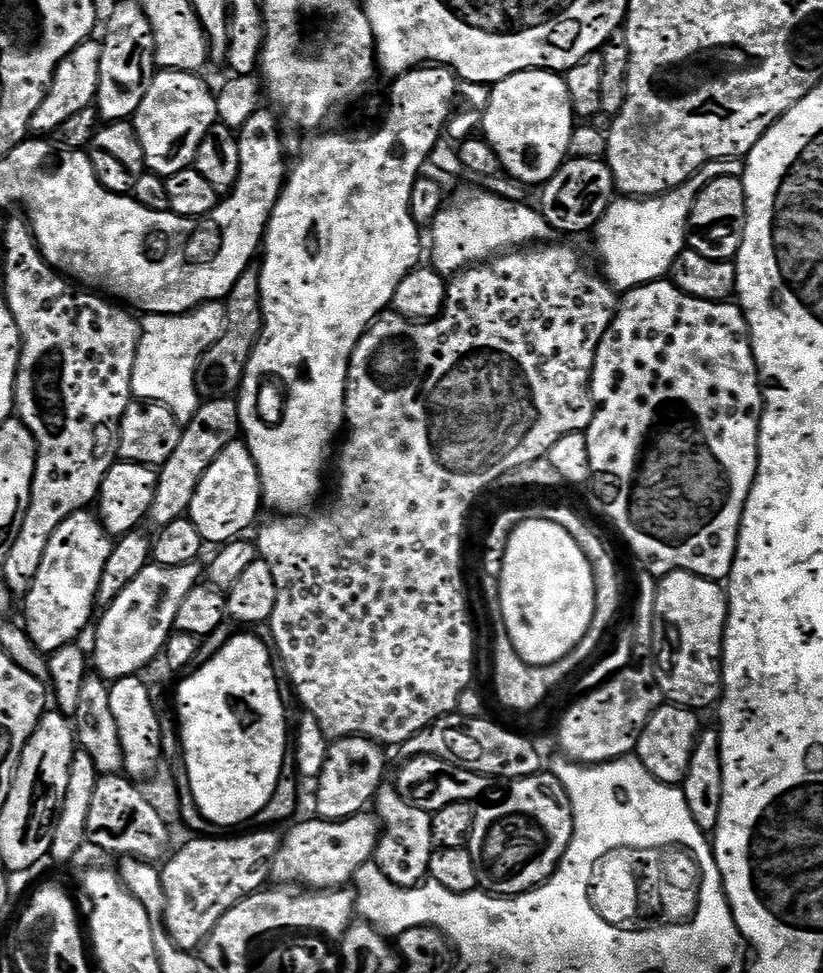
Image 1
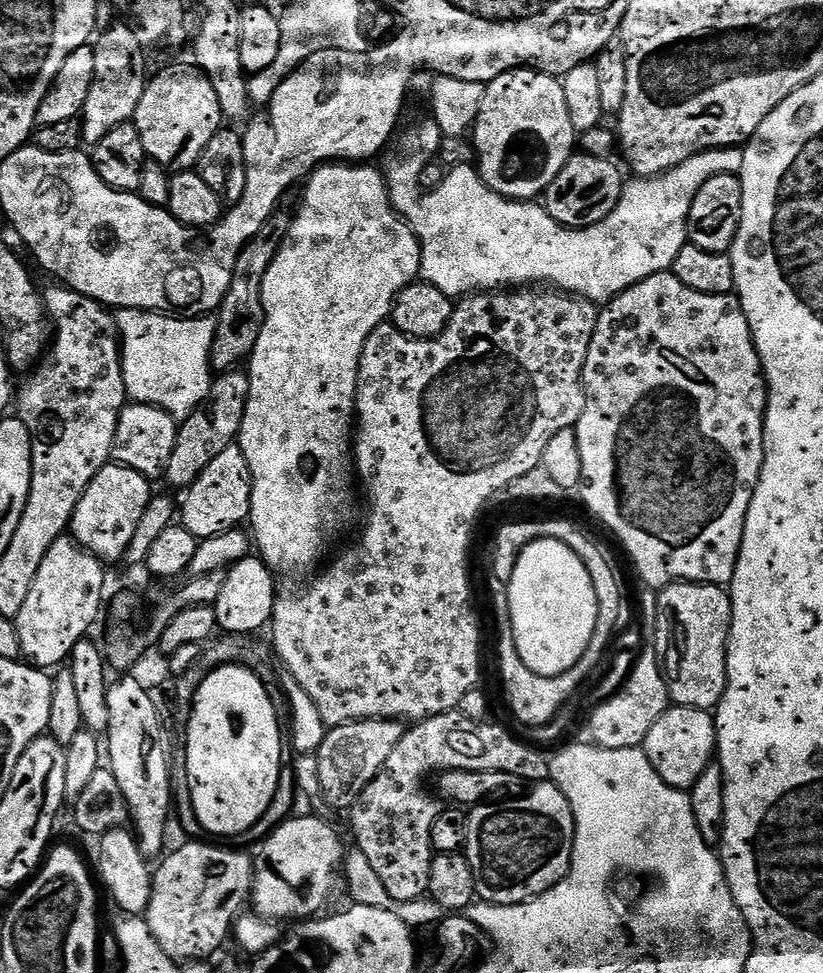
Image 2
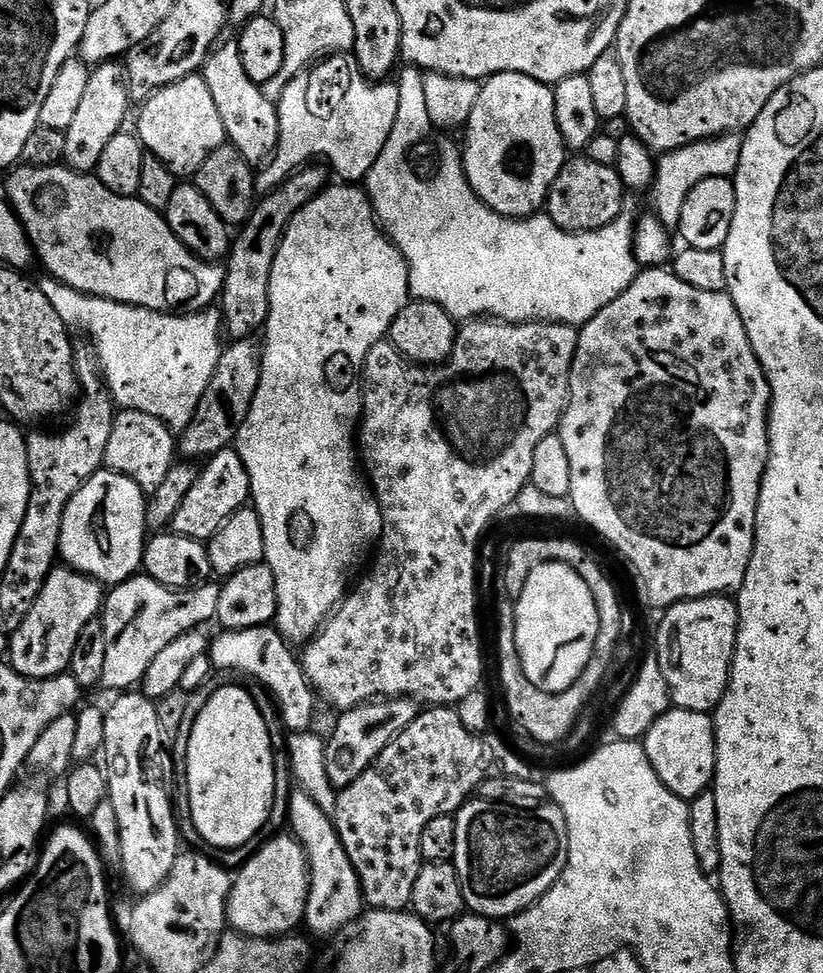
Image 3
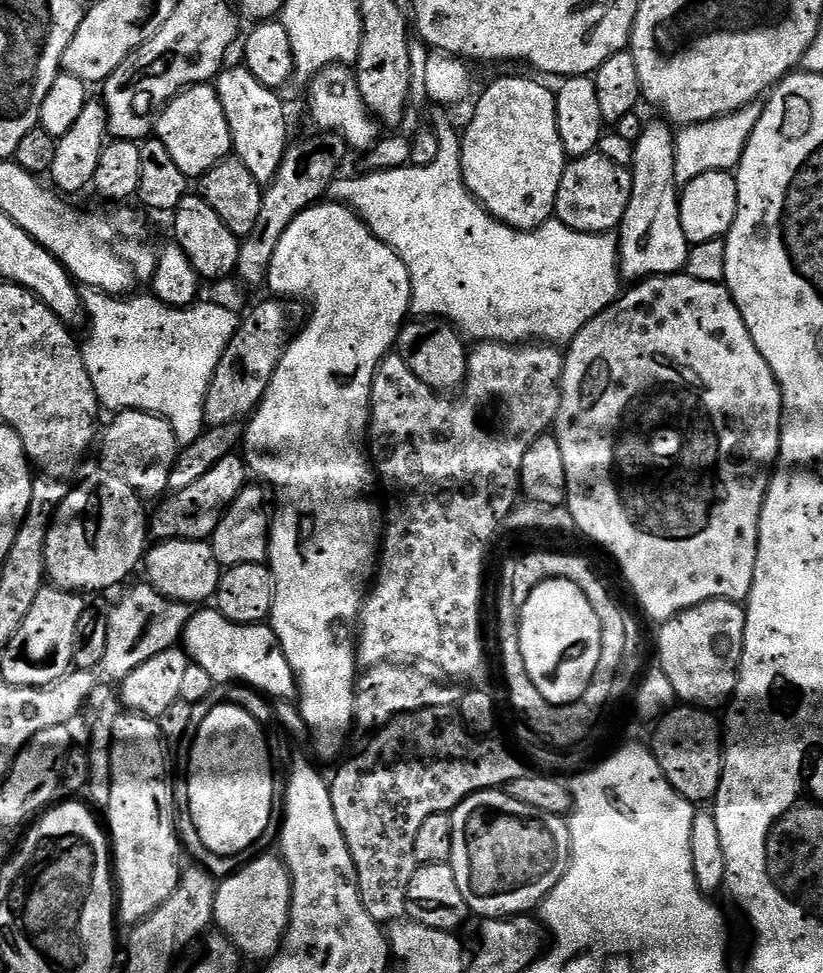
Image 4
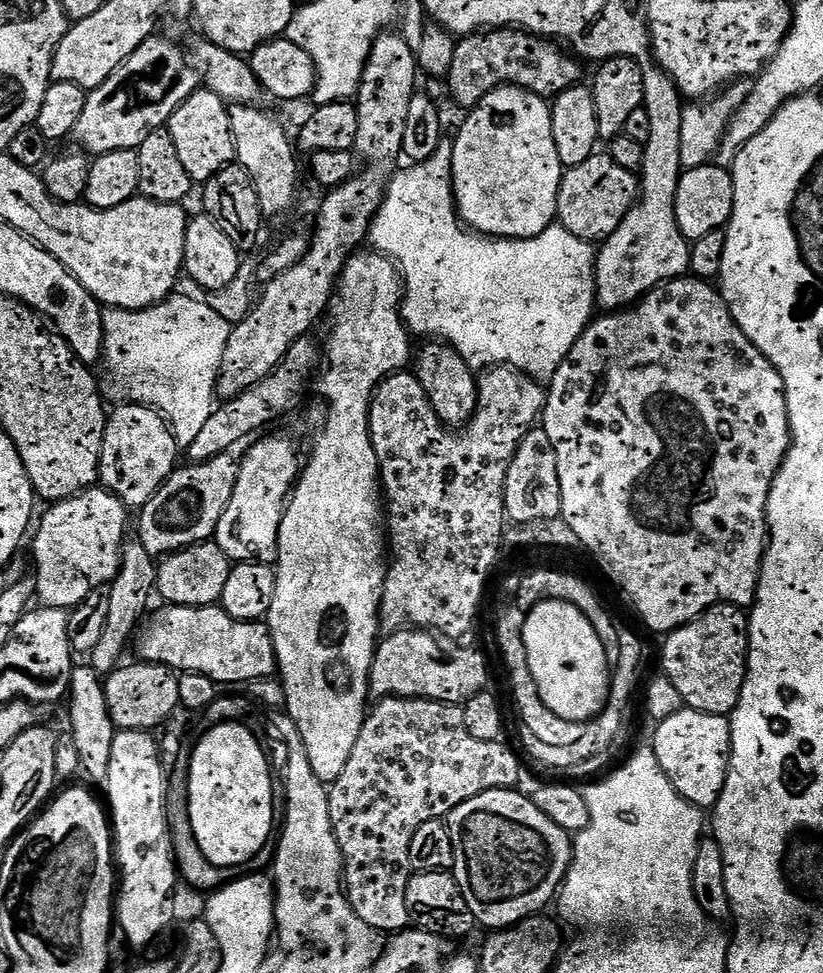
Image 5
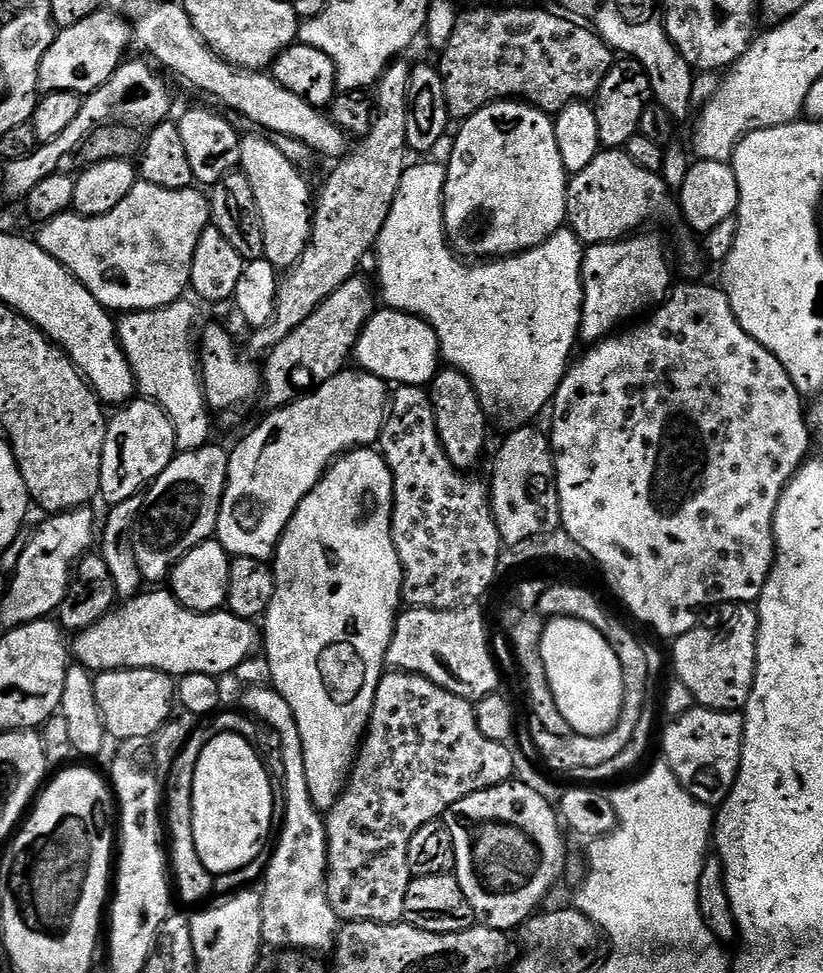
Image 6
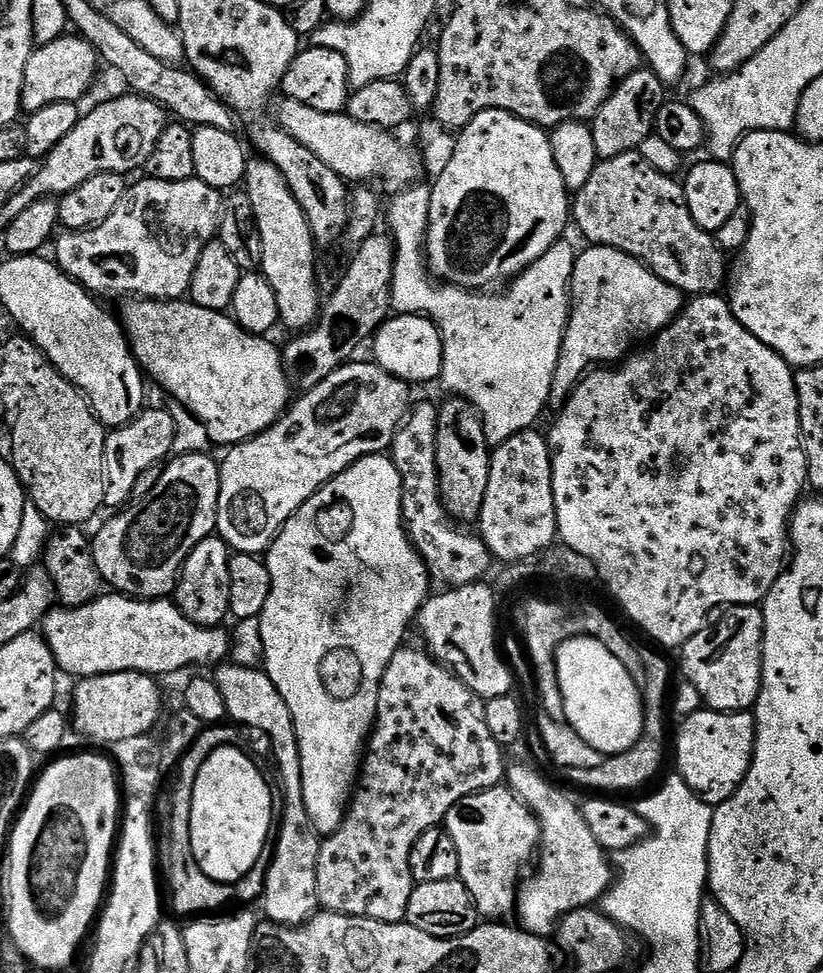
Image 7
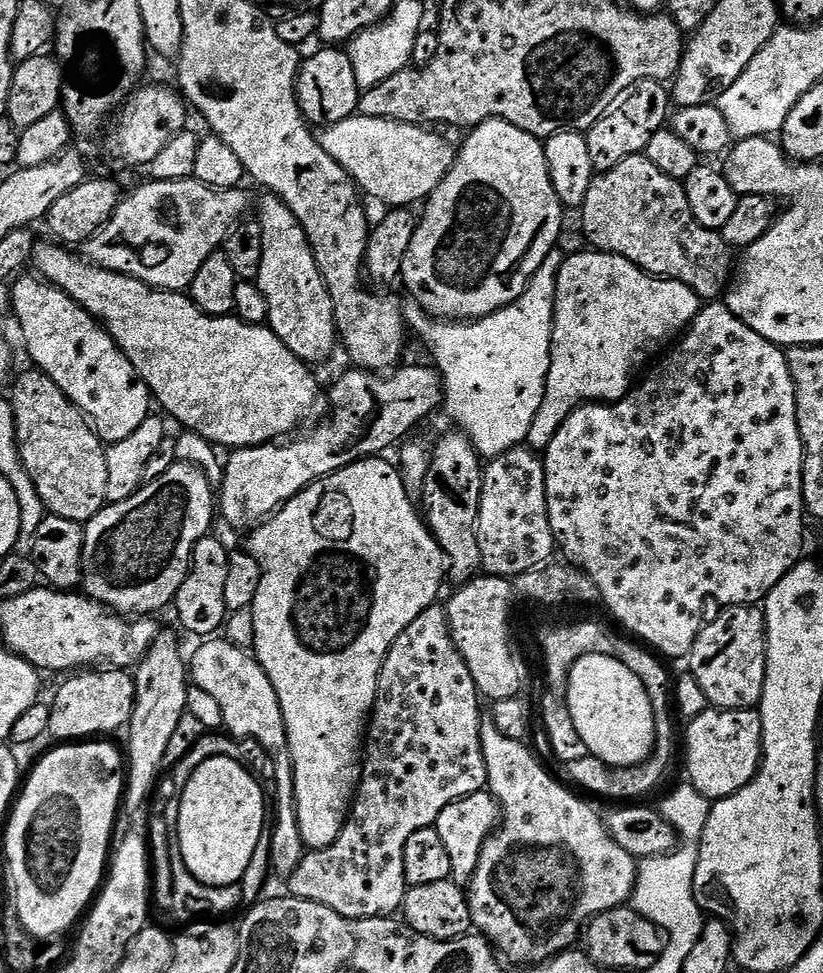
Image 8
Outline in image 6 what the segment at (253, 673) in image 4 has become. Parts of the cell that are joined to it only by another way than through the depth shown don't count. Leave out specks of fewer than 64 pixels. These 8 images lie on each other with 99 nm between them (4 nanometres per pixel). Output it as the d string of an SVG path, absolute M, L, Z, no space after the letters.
M171 591L148 592L125 600L119 606L113 607L94 626L79 633L76 641L71 641L70 652L76 656L81 665L93 674L113 672L116 668L149 668L159 672L167 672L173 678L186 674L210 674L224 678L232 674L242 662L253 659L258 648L258 628L253 621L243 620L227 610L219 612L191 612L182 607Z

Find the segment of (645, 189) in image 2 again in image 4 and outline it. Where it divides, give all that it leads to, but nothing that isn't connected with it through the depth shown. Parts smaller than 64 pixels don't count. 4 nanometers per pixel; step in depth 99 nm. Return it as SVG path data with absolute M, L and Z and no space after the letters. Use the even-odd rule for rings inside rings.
M757 102L742 106L742 110L731 112L725 116L719 116L713 120L707 120L701 124L689 124L681 127L675 133L676 149L674 150L674 174L677 185L683 186L690 183L694 178L711 172L727 172L735 170L740 166L740 159L750 142L750 134L754 134L754 126L758 126L758 118L762 118L764 104ZM440 116L434 124L434 131L438 138L438 158L428 166L386 169L384 171L369 171L364 177L356 176L353 180L337 179L330 189L333 201L343 202L357 213L384 244L388 244L402 258L406 270L410 274L412 287L411 311L420 318L439 318L448 321L457 332L463 334L472 342L495 342L497 344L527 344L529 342L547 342L553 346L564 346L576 337L586 325L602 310L606 310L621 295L622 277L620 274L620 246L615 235L606 232L575 232L574 229L561 224L553 218L540 228L521 230L511 228L495 220L485 208L476 201L472 191L466 186L462 174L462 136L459 131L452 129L452 124L446 117Z

